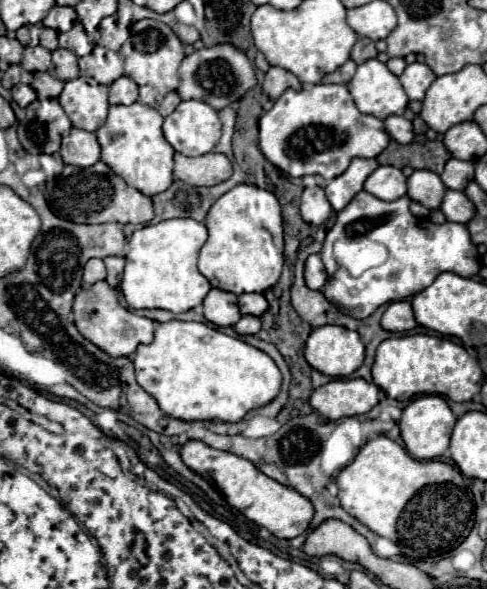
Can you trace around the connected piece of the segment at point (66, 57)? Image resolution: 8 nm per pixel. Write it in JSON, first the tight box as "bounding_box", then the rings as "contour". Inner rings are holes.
{"bounding_box":[49,49,78,81],"contour":[[[54,49],[52,51],[53,67],[49,73],[58,77],[60,81],[76,79],[78,77],[78,57],[68,49]]]}

